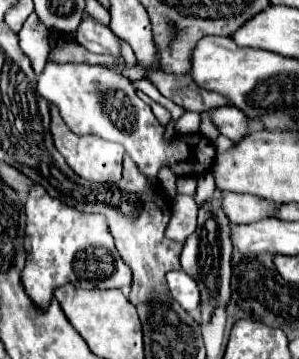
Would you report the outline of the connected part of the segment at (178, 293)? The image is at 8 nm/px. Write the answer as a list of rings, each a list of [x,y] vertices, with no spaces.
[[[183,270],[169,272],[167,274],[167,284],[169,284],[173,300],[177,300],[187,312],[191,312],[199,306],[197,282],[193,282],[193,278],[189,278],[189,274],[185,274]]]

